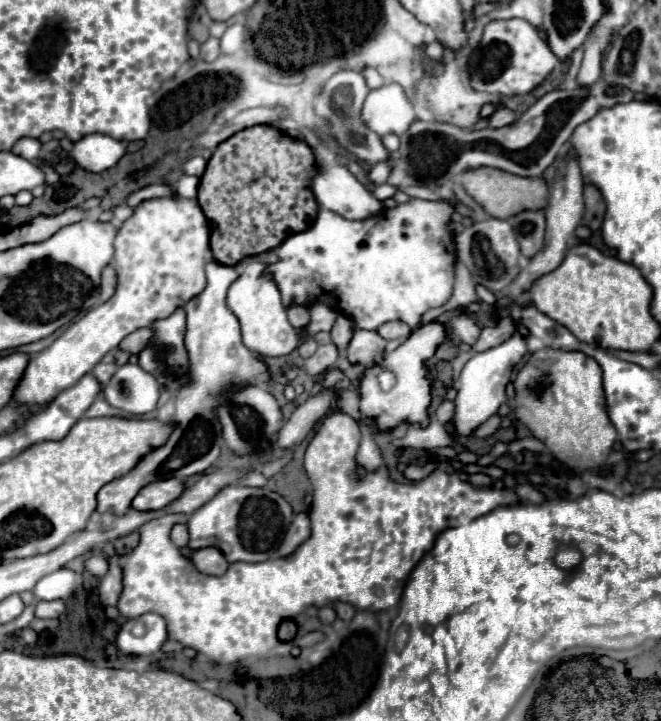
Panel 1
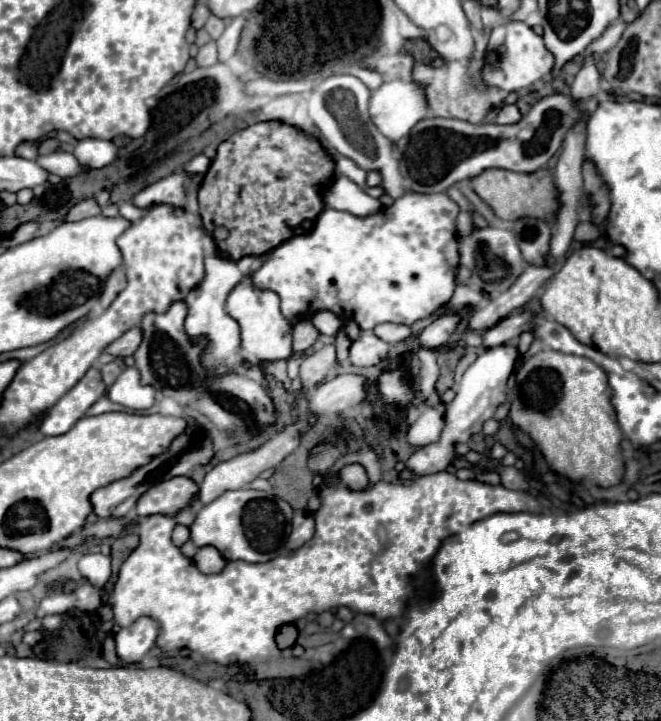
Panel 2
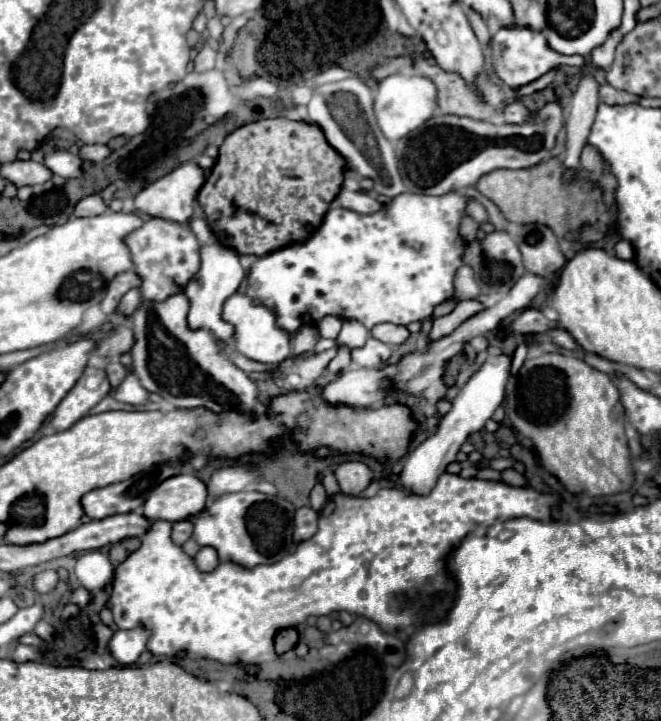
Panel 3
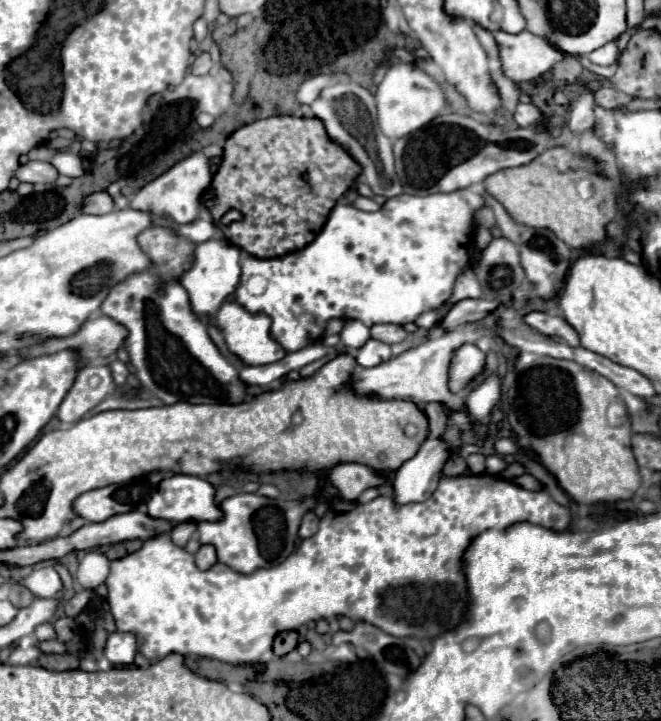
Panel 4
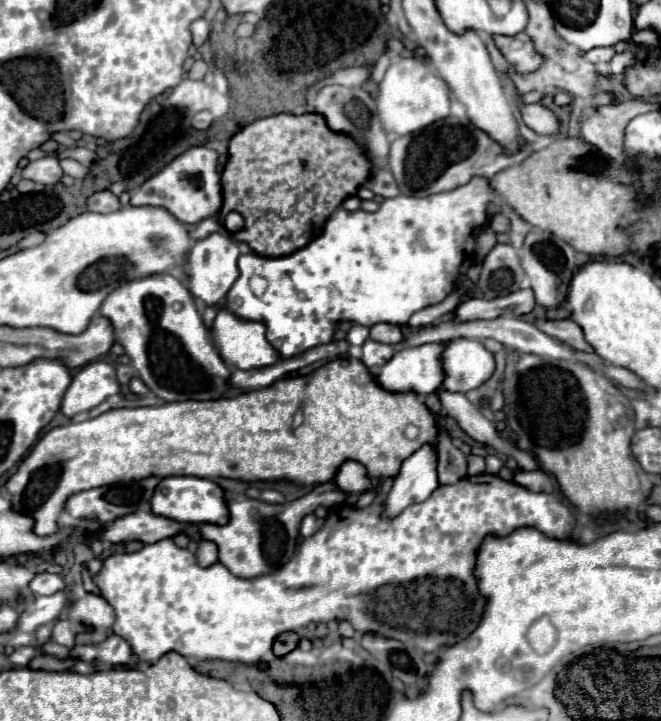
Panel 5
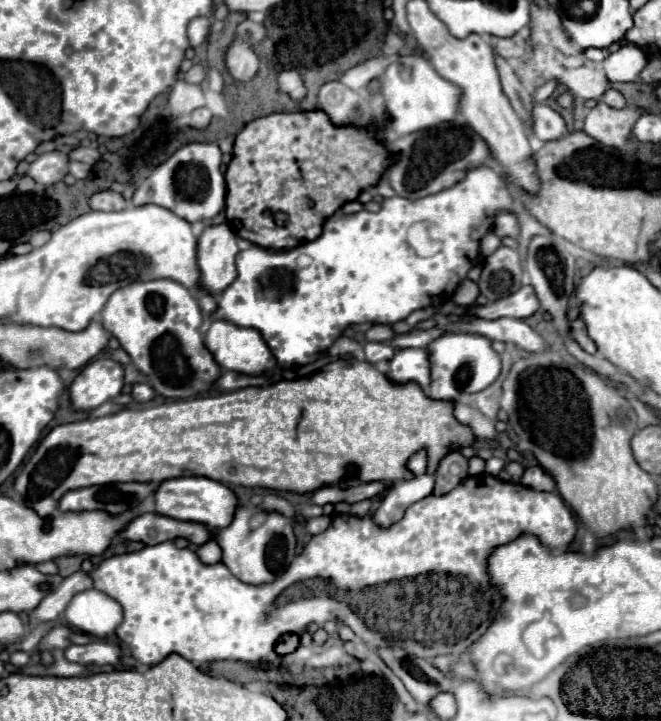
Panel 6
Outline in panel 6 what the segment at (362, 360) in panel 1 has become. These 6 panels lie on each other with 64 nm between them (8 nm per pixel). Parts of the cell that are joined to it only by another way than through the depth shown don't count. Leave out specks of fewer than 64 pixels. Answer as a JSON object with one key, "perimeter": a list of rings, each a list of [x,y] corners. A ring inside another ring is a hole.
{"perimeter":[[[366,342],[364,344],[364,352],[366,352],[366,360],[370,364],[378,364],[384,360],[390,360],[396,350],[390,344],[382,344],[382,342]]]}

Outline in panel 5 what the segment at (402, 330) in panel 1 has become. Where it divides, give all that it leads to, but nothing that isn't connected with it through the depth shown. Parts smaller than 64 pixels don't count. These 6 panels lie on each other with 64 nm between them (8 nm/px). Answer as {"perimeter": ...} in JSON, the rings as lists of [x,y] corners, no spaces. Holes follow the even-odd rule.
{"perimeter":[[[374,324],[370,328],[370,340],[376,340],[376,342],[384,342],[384,344],[398,344],[404,340],[402,332],[398,326],[394,324]]]}

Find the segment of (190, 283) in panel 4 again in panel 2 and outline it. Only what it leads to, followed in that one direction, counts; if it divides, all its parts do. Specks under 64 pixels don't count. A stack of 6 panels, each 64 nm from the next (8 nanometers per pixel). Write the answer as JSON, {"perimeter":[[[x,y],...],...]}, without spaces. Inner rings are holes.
{"perimeter":[[[212,254],[212,256],[204,258],[204,280],[196,288],[192,288],[186,296],[186,304],[188,304],[186,332],[192,338],[196,338],[200,334],[208,336],[208,348],[202,354],[202,364],[212,374],[226,374],[230,370],[236,370],[244,362],[244,358],[240,356],[238,322],[234,322],[224,310],[224,302],[226,302],[228,294],[242,278],[244,278],[244,274],[240,272],[236,260],[220,258],[220,254]]]}

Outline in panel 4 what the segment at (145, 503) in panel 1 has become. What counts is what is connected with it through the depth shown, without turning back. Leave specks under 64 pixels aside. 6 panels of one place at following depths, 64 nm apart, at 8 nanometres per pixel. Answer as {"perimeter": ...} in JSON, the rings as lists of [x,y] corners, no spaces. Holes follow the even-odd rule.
{"perimeter":[[[172,474],[168,478],[164,478],[158,484],[158,490],[152,494],[150,502],[148,502],[148,514],[152,518],[162,518],[162,520],[170,520],[174,524],[180,522],[202,522],[202,520],[222,520],[222,510],[214,500],[216,496],[216,488],[200,478],[200,476],[188,476],[188,474]]]}

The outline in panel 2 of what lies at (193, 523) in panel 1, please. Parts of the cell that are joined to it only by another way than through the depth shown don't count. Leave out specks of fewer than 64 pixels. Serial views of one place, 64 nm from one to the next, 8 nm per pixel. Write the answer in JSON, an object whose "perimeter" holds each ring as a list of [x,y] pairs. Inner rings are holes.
{"perimeter":[[[230,490],[206,504],[194,524],[190,526],[192,542],[196,546],[214,546],[224,560],[244,562],[270,562],[286,554],[286,538],[292,530],[292,506],[270,492],[258,490]]]}

